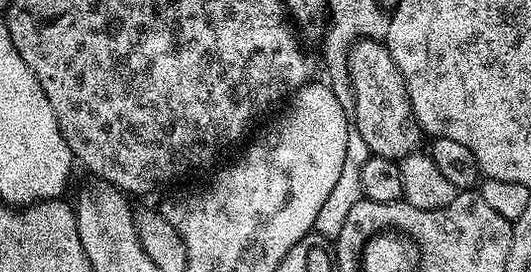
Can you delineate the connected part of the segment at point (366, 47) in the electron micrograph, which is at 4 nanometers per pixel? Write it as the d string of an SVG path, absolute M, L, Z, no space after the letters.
M362 38L353 42L348 49L348 71L350 84L354 88L354 108L351 117L354 119L354 129L366 140L369 155L377 154L383 158L402 159L407 154L417 153L416 146L422 139L422 131L416 122L416 117L410 108L410 96L406 92L406 80L402 72L398 72L398 64L394 64L394 56L390 56L387 45L375 38Z

